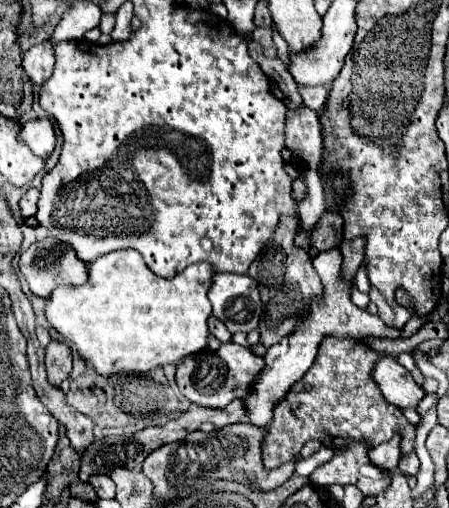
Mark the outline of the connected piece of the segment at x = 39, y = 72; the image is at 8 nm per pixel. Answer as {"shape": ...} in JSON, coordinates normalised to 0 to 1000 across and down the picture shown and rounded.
{"shape":[[[102,77],[98,85],[67,93],[53,104],[49,132],[76,167],[98,163],[111,152],[111,144],[120,140],[120,85],[111,77]]]}

